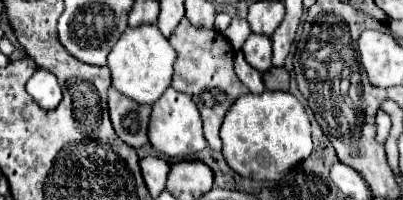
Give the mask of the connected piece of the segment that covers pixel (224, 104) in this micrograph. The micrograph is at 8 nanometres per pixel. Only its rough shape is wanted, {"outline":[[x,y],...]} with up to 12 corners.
{"outline":[[186,17],[170,35],[172,87],[196,103],[214,151],[222,117],[248,89],[220,31]]}

